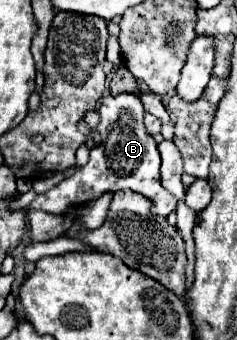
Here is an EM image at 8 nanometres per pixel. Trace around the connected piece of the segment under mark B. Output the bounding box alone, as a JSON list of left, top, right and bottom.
[28,93,176,215]

